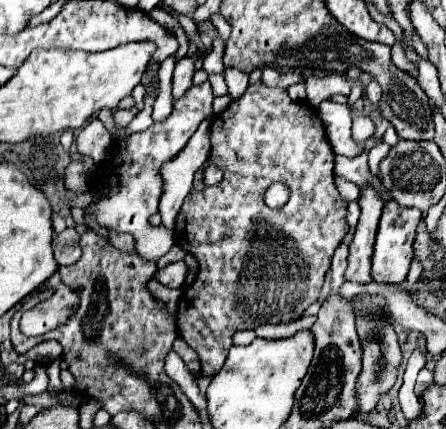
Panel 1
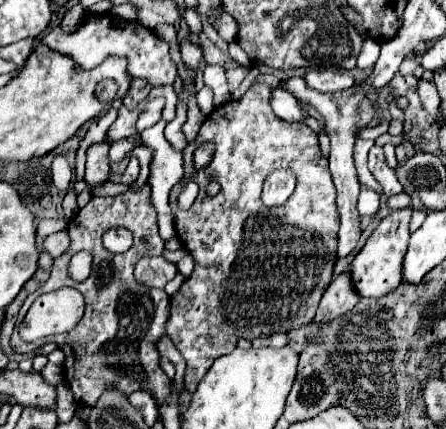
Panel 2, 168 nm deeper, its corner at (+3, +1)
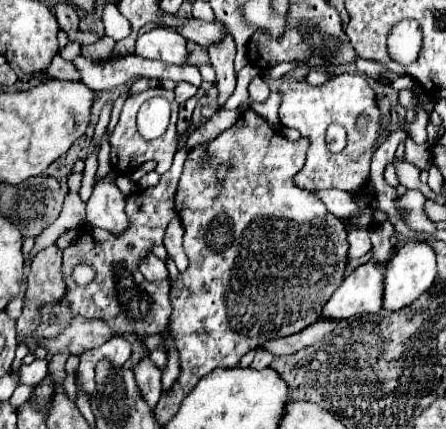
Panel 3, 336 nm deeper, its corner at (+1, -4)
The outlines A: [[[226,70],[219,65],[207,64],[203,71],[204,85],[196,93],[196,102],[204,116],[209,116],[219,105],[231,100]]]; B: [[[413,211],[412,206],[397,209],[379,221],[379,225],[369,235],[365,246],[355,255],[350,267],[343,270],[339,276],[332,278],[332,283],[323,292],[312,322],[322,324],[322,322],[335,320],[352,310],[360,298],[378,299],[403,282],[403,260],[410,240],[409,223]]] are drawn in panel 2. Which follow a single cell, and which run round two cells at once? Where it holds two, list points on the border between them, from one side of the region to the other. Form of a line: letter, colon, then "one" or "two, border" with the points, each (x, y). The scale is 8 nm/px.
A: two, border (204, 85), (206, 84), (213, 93), (212, 105), (214, 108)
B: two, border (350, 267), (351, 283), (360, 297)

